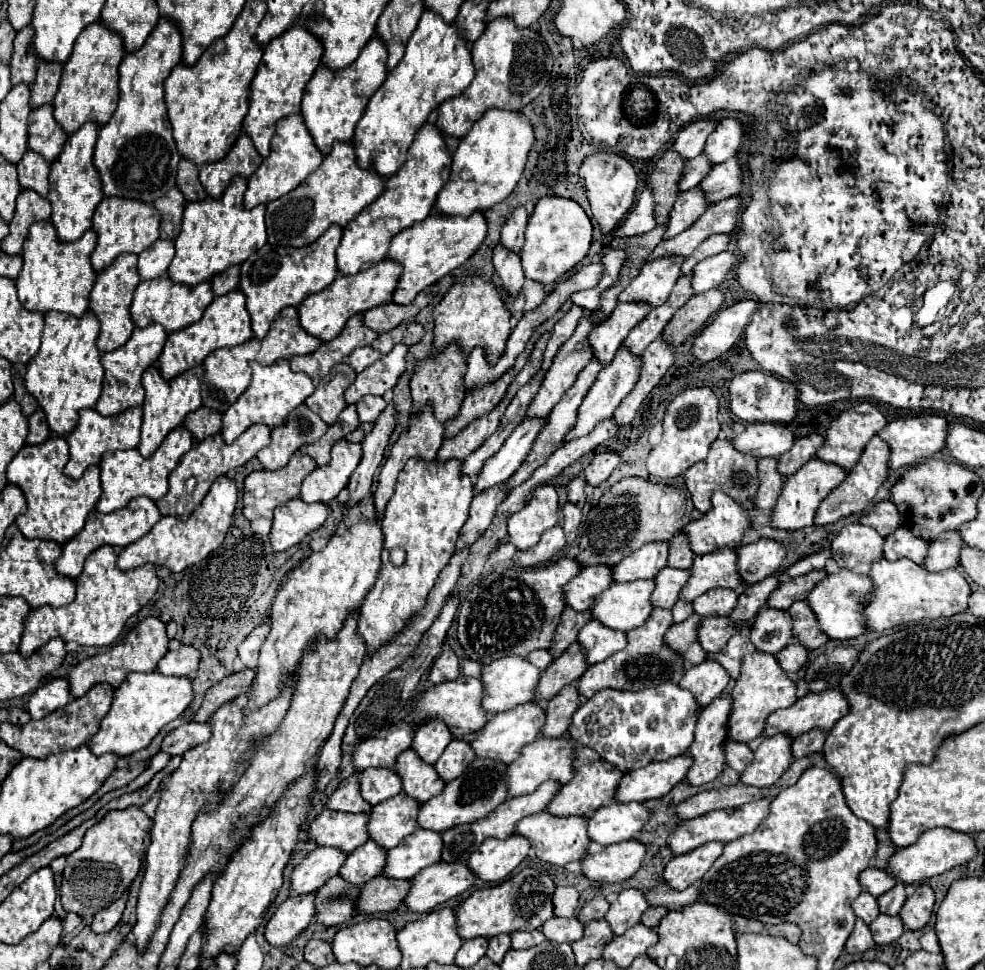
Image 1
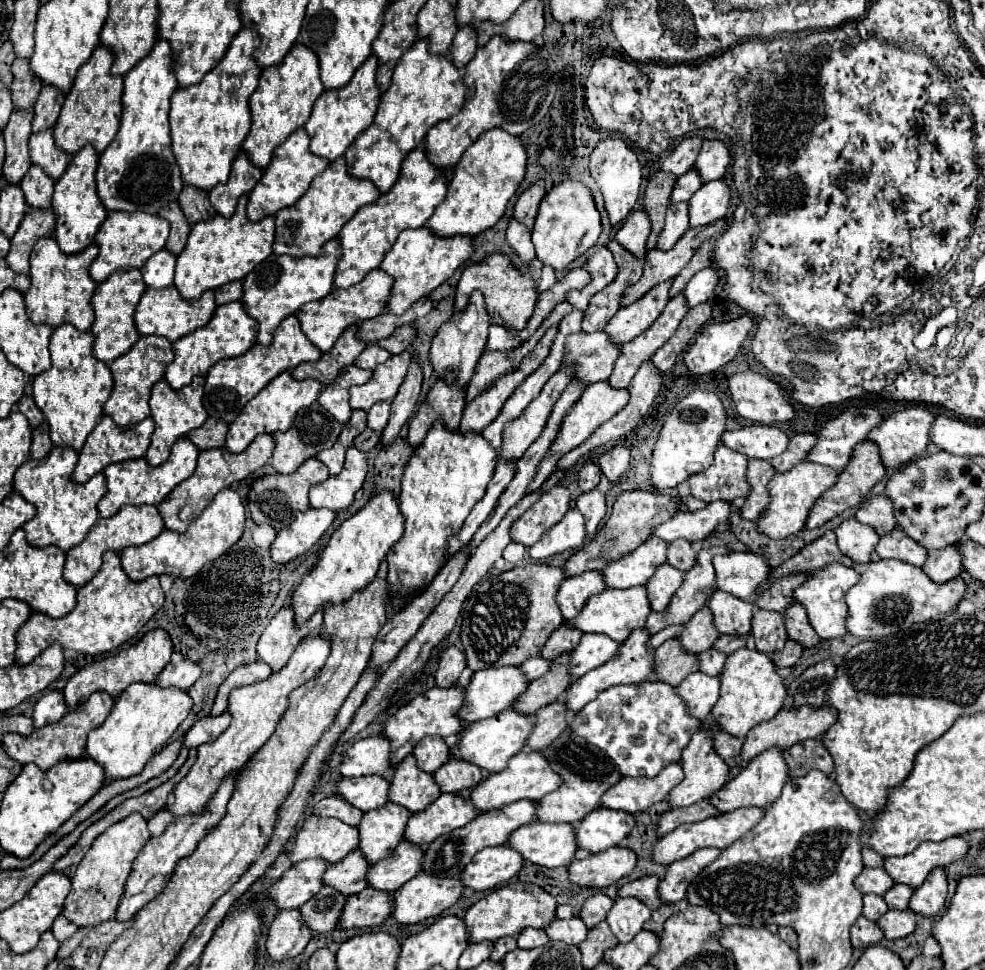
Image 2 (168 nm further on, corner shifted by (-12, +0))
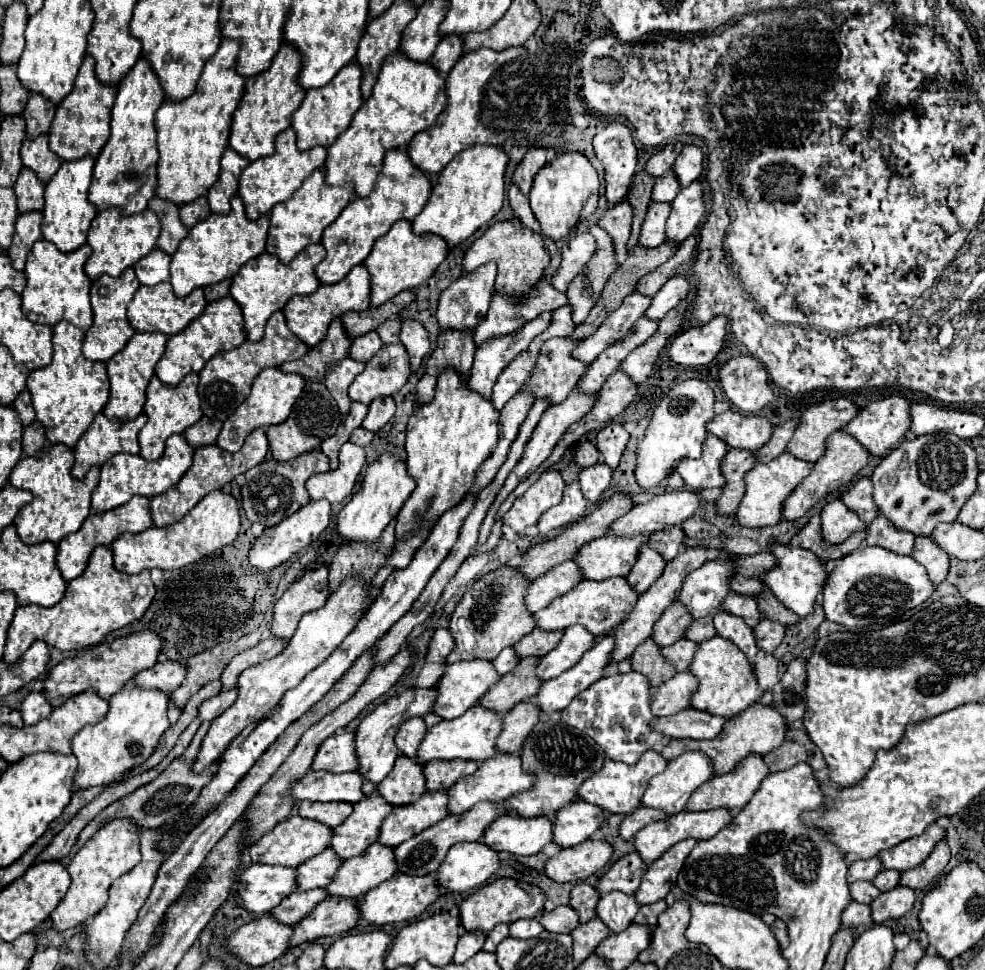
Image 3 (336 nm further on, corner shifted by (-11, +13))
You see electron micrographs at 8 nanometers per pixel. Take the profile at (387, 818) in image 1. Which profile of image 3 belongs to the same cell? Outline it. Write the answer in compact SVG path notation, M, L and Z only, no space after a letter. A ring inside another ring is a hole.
M373 792L373 796L363 798L353 806L353 814L341 826L333 828L331 848L343 860L361 856L369 844L377 842L381 824L389 812L393 812L393 806L381 794Z

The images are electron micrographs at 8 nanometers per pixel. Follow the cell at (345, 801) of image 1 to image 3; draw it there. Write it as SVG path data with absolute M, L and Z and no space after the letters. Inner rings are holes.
M301 802L299 804L299 814L311 820L319 820L331 828L335 828L337 824L341 824L341 820L345 820L345 816L349 816L349 812L353 812L353 804L345 804L345 802L325 802L325 804L313 804L313 802Z

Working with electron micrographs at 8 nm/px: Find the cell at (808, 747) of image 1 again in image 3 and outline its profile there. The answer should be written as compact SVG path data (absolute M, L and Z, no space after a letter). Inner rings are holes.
M791 728L787 734L787 740L773 752L765 754L765 762L771 772L787 770L799 762L807 762L813 770L821 770L827 766L825 758L821 756L821 750L815 748L807 732L801 728Z

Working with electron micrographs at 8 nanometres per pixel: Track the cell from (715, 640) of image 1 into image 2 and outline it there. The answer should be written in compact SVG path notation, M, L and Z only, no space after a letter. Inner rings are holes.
M702 607L692 615L690 623L684 623L684 629L676 637L686 653L700 653L710 649L718 635L720 633L714 629L710 609Z

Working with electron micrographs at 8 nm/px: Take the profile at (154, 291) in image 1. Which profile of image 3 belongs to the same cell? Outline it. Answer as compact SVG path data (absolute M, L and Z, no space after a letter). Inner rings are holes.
M161 282L161 284L155 284L153 288L139 286L139 290L135 292L135 298L129 304L127 316L129 316L129 324L137 332L163 332L167 336L173 336L173 334L181 332L191 320L195 320L197 316L201 316L203 310L205 310L205 306L207 306L207 300L205 300L203 288L193 290L185 298L179 298L173 292L173 286L169 282Z

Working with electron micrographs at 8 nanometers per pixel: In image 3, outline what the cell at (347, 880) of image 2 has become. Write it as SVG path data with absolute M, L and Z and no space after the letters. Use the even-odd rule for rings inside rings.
M327 848L319 856L309 858L307 862L299 864L299 874L297 874L297 886L299 890L311 890L329 884L333 876L337 874L337 868L341 866L341 860L333 856L333 848Z

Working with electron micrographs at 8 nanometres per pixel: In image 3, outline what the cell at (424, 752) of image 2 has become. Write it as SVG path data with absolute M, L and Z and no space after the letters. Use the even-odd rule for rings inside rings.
M411 718L411 720L403 722L403 726L399 728L399 732L395 736L395 744L397 744L399 752L409 758L417 756L417 748L421 744L425 732L427 732L427 724L421 718Z

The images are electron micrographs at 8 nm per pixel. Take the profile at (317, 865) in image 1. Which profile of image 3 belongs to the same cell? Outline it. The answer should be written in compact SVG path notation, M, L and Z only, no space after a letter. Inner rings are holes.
M251 864L241 872L237 884L241 906L261 916L297 890L297 868Z

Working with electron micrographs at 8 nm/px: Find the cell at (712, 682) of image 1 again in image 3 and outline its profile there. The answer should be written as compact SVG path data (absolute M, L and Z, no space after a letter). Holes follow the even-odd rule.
M679 672L671 680L663 682L653 696L653 714L671 716L689 708L689 696L697 688L697 678L691 672Z

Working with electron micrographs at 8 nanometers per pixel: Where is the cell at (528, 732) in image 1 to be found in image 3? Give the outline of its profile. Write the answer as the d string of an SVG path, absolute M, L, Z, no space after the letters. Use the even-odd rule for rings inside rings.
M473 706L469 708L463 716L455 718L455 720L443 720L441 724L433 726L427 730L419 750L417 750L417 758L421 762L429 762L429 760L475 760L475 762L483 762L489 760L491 756L497 754L497 736L501 734L501 720L503 716L485 708L485 706Z

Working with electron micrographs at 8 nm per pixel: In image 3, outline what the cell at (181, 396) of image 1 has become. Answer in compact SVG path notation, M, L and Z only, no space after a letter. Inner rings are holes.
M187 374L177 386L169 386L165 382L161 382L157 376L151 378L151 382L147 386L147 402L145 402L145 414L149 420L139 432L139 446L141 446L139 454L145 460L161 458L165 440L171 434L183 434L185 428L189 428L203 416L201 406L199 406L201 402L199 402L199 394L197 394L197 384L199 384L197 374Z

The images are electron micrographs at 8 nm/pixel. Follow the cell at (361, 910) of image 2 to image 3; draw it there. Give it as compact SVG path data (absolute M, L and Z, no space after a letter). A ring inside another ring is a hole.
M333 896L323 900L311 916L295 924L291 946L311 942L321 936L343 934L355 928L361 918L357 916L357 908L353 908L353 904L357 904L357 900L333 900Z

